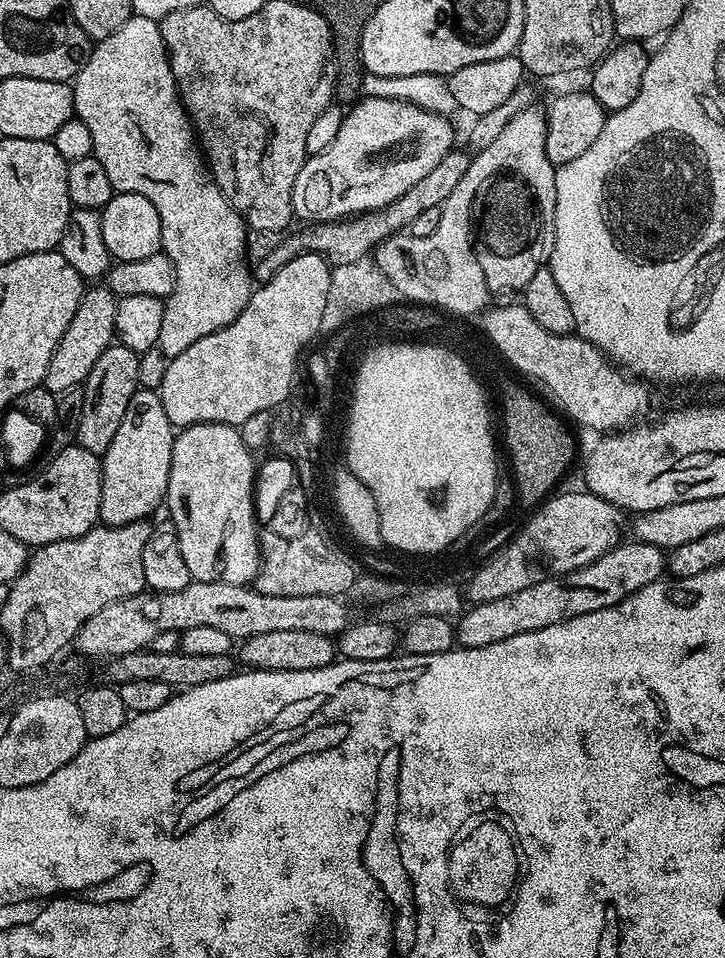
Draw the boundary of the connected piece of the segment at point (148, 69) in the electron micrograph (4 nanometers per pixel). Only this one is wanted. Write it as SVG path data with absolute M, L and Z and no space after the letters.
M132 15L129 20L122 22L114 34L110 34L105 40L99 41L93 47L88 61L82 66L82 70L72 84L72 107L74 109L75 119L86 122L86 127L90 129L90 135L94 138L92 155L102 162L102 167L110 177L110 186L113 193L117 192L137 192L142 194L142 198L150 198L154 202L154 210L158 210L158 218L162 222L162 242L160 243L162 251L170 258L174 266L176 275L176 284L172 288L172 293L164 300L164 313L162 314L162 334L158 347L166 357L174 357L182 354L182 350L187 350L198 342L198 338L206 338L206 334L214 334L214 330L222 330L222 326L232 324L242 310L246 310L246 302L250 302L254 291L254 276L244 265L244 243L250 237L249 229L241 218L239 212L232 207L232 204L224 197L224 191L216 185L216 180L212 176L212 169L208 167L207 159L198 143L198 137L192 127L192 121L188 119L188 111L180 100L180 91L176 88L176 79L172 73L172 67L168 61L168 51L162 38L162 30L157 21L150 18Z

